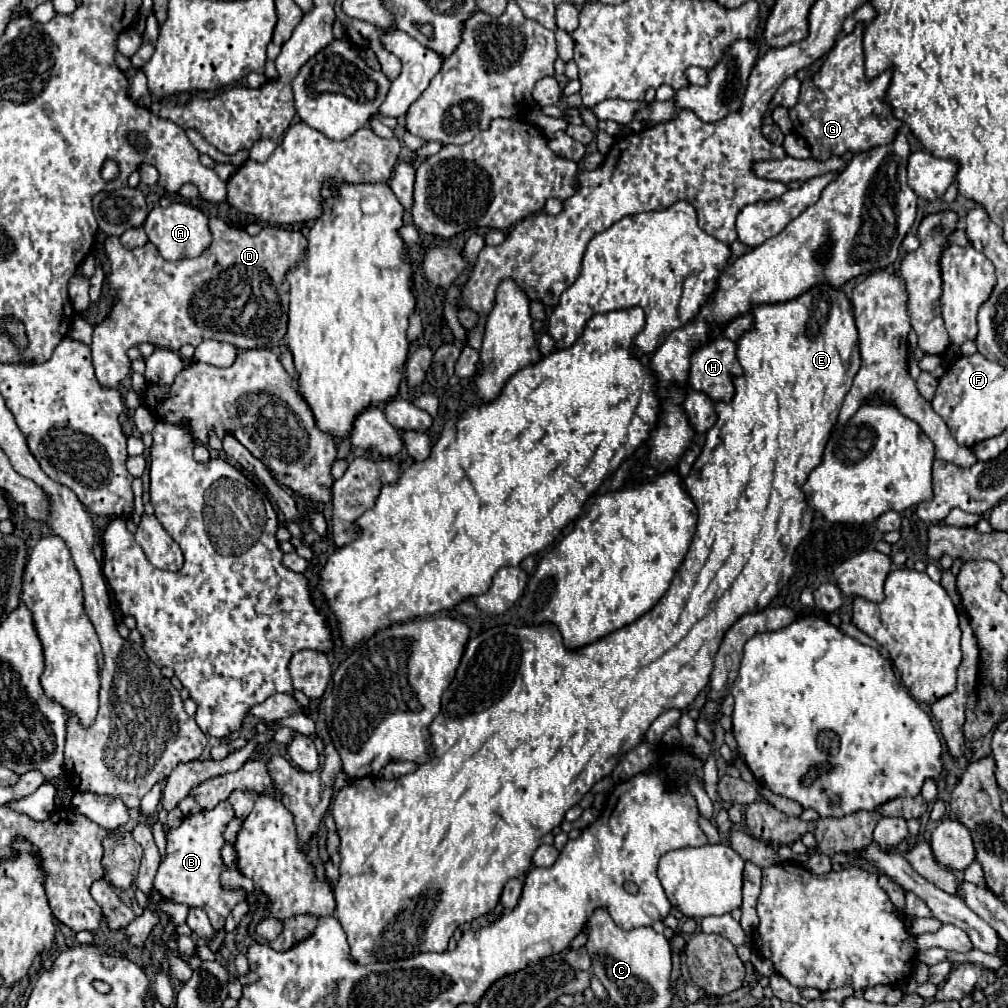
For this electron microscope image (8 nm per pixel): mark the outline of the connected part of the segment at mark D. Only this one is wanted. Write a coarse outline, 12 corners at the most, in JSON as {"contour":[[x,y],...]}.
{"contour":[[219,218],[199,258],[105,238],[119,302],[93,330],[101,386],[139,342],[241,350],[287,334],[301,232]]}

